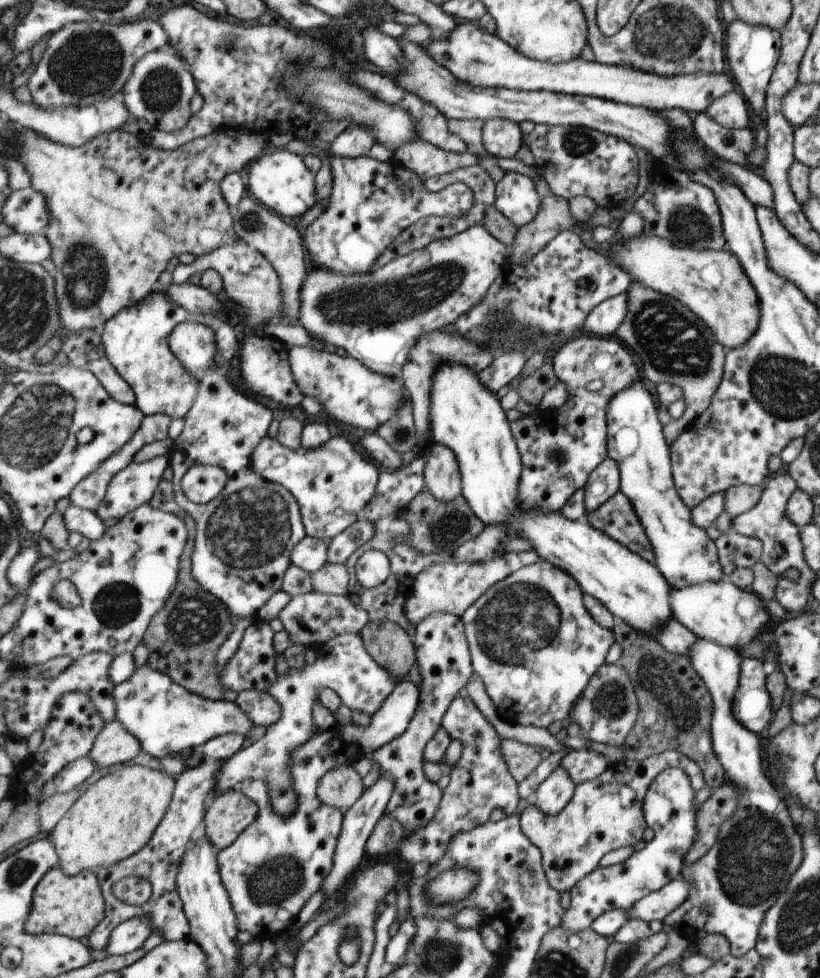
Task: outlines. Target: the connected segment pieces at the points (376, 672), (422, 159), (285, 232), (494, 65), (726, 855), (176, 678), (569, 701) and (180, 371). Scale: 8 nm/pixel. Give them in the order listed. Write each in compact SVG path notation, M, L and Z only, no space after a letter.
M346 633L333 638L313 664L306 663L301 669L289 668L285 676L278 675L267 691L280 703L282 718L267 728L260 740L224 762L214 796L219 796L223 790L237 789L244 782L259 780L267 784L273 811L281 817L293 817L300 808L300 796L294 787L292 774L294 753L320 732L313 718L313 708L321 692L335 690L351 711L356 710L371 717L381 710L397 684L398 678L371 658L359 634Z
M420 139L401 146L394 152L393 158L421 181L477 165L480 159L478 155L474 156L465 151L463 153L443 151Z
M245 196L241 205L234 210L235 230L239 240L246 241L251 247L261 252L273 264L280 277L284 293L284 318L282 324L299 325L302 308L302 291L307 279L307 262L303 234L295 226L289 226L277 212L264 203Z
M467 22L456 25L444 40L433 41L429 38L425 50L435 63L444 67L458 82L473 87L584 95L651 111L680 109L690 115L703 113L718 97L735 89L728 74L696 73L659 77L630 67L585 62L579 58L556 64L540 62L521 55L497 36Z
M697 638L688 647L686 657L692 664L692 670L699 676L701 682L712 696L711 740L712 750L720 762L720 766L731 784L740 795L736 810L724 822L716 835L716 842L702 858L683 867L679 877L688 885L685 901L672 913L667 914L661 922L669 925L674 932L683 936L692 945L705 936L721 934L731 944L733 957L741 957L748 953L756 944L758 929L765 912L773 906L779 894L783 893L793 874L801 866L804 854L801 854L802 838L797 836L790 812L785 808L783 796L775 790L761 766L761 748L757 736L747 728L737 723L732 716L732 698L739 685L741 657L731 647L720 646L709 639Z
M173 480L161 482L160 489L157 490L150 506L183 518L188 524L190 538L181 560L177 589L165 609L153 618L152 625L149 626L148 633L144 637L143 642L150 651L148 666L162 674L167 674L174 682L194 694L199 694L211 701L222 700L224 688L217 671L216 657L221 646L233 633L234 624L223 602L206 592L194 578L192 555L197 539L197 522L177 503Z
M540 560L529 566L522 566L519 570L509 574L503 581L497 582L491 586L477 601L468 606L464 614L461 614L460 620L464 624L464 636L468 645L470 655L470 666L473 675L477 675L485 693L489 696L492 705L496 709L497 715L506 723L517 724L520 726L533 726L541 729L547 729L555 720L563 720L572 712L577 700L581 698L587 688L590 679L597 674L599 664L603 664L605 654L613 645L613 634L601 627L595 619L592 618L591 612L585 608L582 602L580 587L564 572L551 566L547 562Z
M165 290L155 291L139 305L130 307L102 329L102 342L113 367L120 372L124 380L136 392L136 406L145 415L165 414L173 419L188 417L196 405L198 383L183 367L172 352L169 338L173 330L181 323L199 321L212 327L216 332L217 343L221 346L222 362L231 362L241 350L242 338L239 327L222 315L199 315L188 312L174 304L165 294Z

